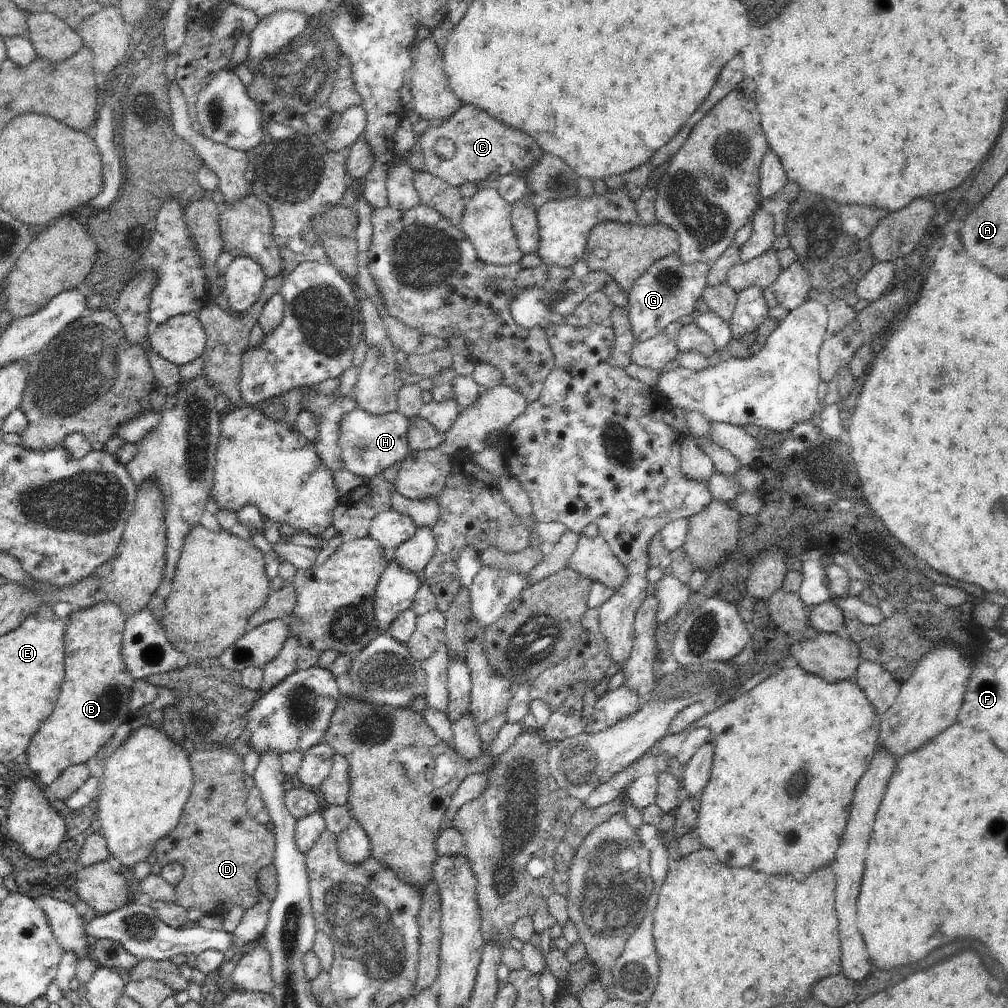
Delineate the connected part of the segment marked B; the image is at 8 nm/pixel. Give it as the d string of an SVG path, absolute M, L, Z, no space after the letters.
M106 601L78 612L71 612L65 630L65 675L52 714L44 721L26 747L28 768L38 776L40 786L50 786L70 765L86 763L102 750L117 728L127 719L128 701L135 683L121 655L123 630L127 618L116 603Z

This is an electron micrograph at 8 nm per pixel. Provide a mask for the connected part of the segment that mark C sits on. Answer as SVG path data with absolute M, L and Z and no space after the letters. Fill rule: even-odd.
M470 103L463 104L447 121L429 126L419 140L424 157L423 170L455 187L464 183L486 185L489 182L486 178L492 172L498 174L498 180L506 174L524 175L543 155L540 145L529 134L494 120ZM440 137L449 138L454 143L455 153L450 160L441 160L434 153L434 144Z

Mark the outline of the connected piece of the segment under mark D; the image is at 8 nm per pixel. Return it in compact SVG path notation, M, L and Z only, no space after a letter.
M216 747L214 749L193 748L189 755L193 772L191 795L184 805L178 826L160 839L154 847L159 867L170 863L181 864L185 868L184 878L175 886L175 899L178 906L190 911L202 911L205 915L214 914L222 904L234 900L234 906L249 909L262 900L257 874L264 867L274 862L275 834L259 823L246 809L246 787L244 759L235 752L234 747Z

